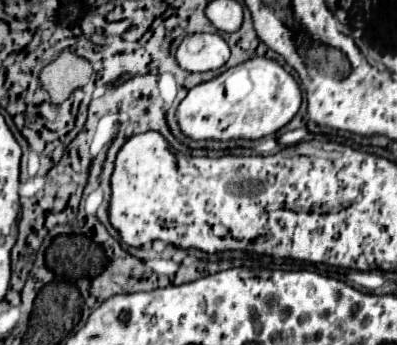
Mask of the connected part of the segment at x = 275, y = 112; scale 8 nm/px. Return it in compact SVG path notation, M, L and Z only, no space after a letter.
M255 57L219 77L193 87L177 107L177 123L193 141L235 141L261 139L285 127L301 107L297 81L275 61Z

